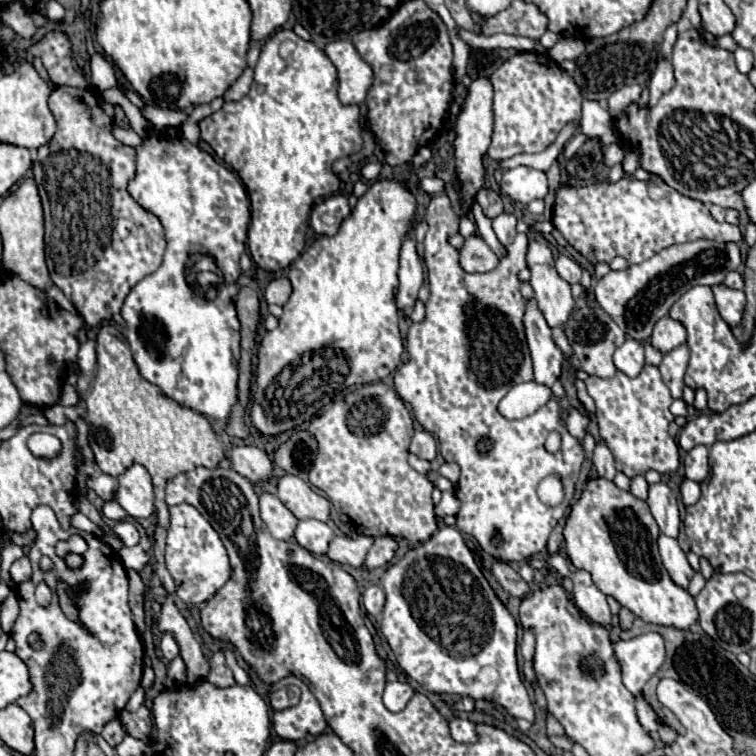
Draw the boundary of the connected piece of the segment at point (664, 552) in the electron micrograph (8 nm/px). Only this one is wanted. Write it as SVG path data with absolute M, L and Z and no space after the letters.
M665 534L659 536L659 554L661 554L661 560L663 560L663 566L667 568L671 580L681 586L681 588L689 588L689 582L695 574L695 570L689 566L683 550L679 548L677 540L675 538L669 538Z

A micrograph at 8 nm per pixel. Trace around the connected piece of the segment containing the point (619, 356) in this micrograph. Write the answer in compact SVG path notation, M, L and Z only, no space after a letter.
M627 338L623 342L623 346L619 346L613 354L613 362L617 366L617 370L621 370L627 376L637 376L641 372L641 368L645 366L645 356L643 356L643 344Z

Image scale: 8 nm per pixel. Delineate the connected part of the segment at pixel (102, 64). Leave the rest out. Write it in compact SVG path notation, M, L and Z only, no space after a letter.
M95 52L95 54L91 56L89 68L91 68L91 84L93 84L99 92L103 92L103 90L107 90L107 88L119 86L115 68L113 68L113 64L111 64L103 54L97 54L97 52Z

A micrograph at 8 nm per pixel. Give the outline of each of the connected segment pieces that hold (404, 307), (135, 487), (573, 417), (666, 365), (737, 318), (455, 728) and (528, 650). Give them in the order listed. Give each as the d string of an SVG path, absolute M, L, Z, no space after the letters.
M411 236L403 242L401 248L401 266L399 266L399 290L397 290L397 308L405 314L411 316L413 306L417 302L417 292L425 280L423 274L423 262L419 260L415 252L415 242Z
M133 464L117 480L119 480L119 490L115 500L127 510L131 518L141 520L155 514L153 484L145 466Z
M571 410L571 414L569 414L565 424L567 424L567 430L569 430L571 436L575 436L577 440L583 440L587 424L589 424L589 418L583 416L579 410Z
M681 344L677 346L675 350L667 352L659 364L659 372L661 372L661 378L663 382L669 386L673 398L681 398L683 394L683 376L685 376L685 368L687 368L687 362L689 362L689 348L687 344Z
M719 284L719 286L713 286L713 294L715 294L715 300L717 300L717 308L719 308L721 318L729 326L741 324L743 310L745 310L745 292Z
M453 718L449 722L449 732L453 736L455 742L477 742L477 732L475 732L475 724L463 718Z
M525 632L523 634L523 640L521 640L521 654L525 660L531 660L533 658L533 650L535 650L535 638L531 632Z

